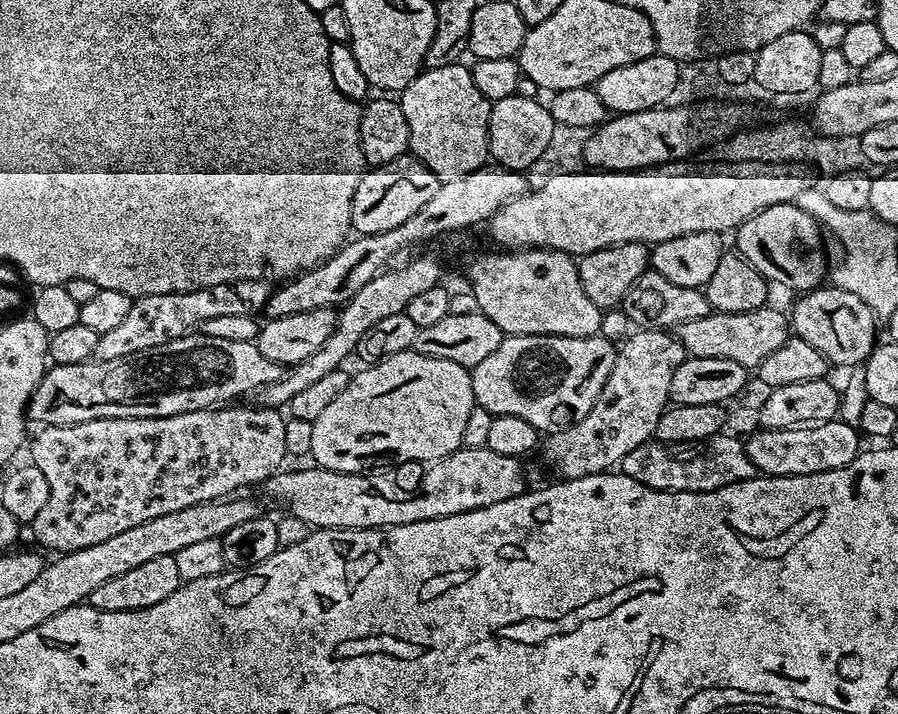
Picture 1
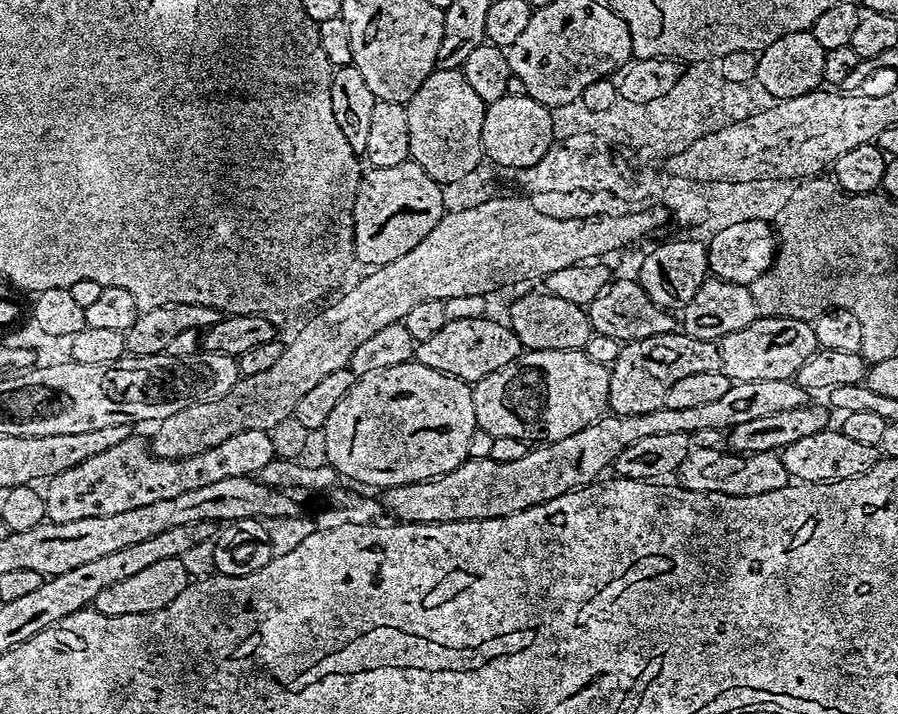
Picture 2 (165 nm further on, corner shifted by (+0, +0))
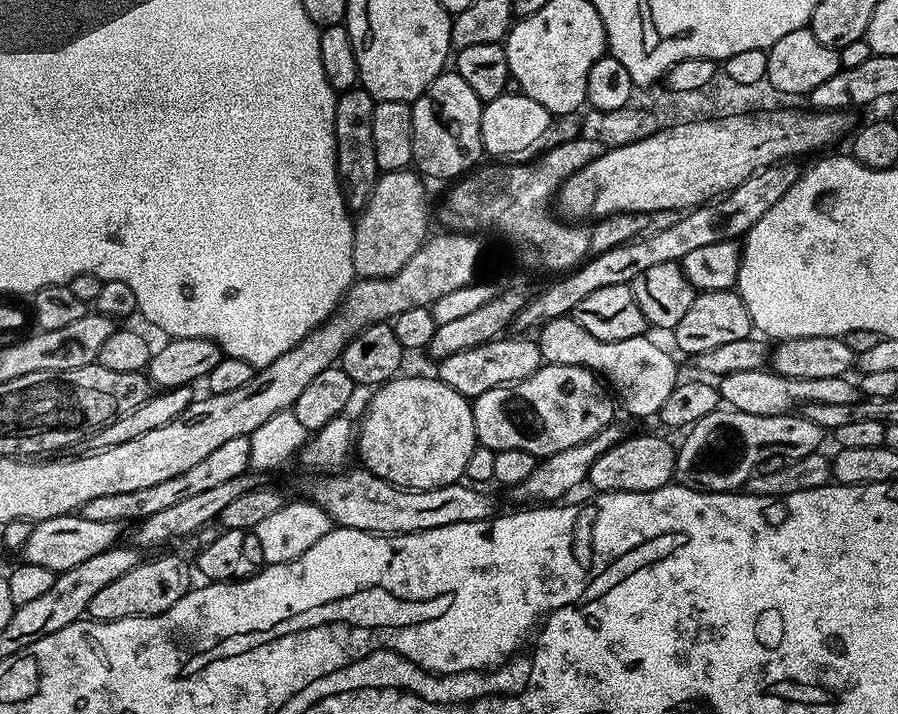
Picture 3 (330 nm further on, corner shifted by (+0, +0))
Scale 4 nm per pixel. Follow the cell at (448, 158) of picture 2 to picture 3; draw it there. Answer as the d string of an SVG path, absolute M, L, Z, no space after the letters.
M445 70L419 98L412 104L412 121L414 122L414 150L412 159L415 167L425 177L433 176L436 180L455 181L469 173L481 163L480 156L484 152L480 137L480 119L482 118L482 102L466 81L455 70Z

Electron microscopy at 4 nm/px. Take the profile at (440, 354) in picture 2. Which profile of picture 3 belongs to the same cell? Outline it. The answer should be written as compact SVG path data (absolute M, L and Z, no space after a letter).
M505 334L482 346L474 346L465 352L450 354L450 358L439 361L438 378L450 390L458 390L458 394L475 398L486 394L486 390L497 388L503 384L514 384L516 381L534 374L540 369L540 345L535 339L525 338L520 334Z

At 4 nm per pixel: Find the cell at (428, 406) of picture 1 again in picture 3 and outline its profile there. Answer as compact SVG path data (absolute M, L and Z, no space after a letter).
M397 375L395 378L388 380L384 384L379 385L375 389L376 392L368 400L368 409L364 412L360 424L358 420L358 435L354 440L354 448L360 452L359 463L363 465L369 472L373 472L378 478L382 478L386 482L390 482L399 488L417 488L418 490L430 490L438 486L446 486L447 484L455 484L464 476L466 470L466 462L470 462L470 454L474 454L474 450L478 446L476 431L474 430L474 418L472 417L472 405L469 397L458 394L458 390L450 390L450 386L446 386L439 378L432 380L428 376L404 376Z

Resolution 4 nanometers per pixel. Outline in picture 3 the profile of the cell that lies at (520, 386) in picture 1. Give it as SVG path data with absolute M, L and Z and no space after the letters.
M545 363L534 374L514 384L486 390L486 394L471 401L476 438L483 447L495 453L526 450L538 458L593 440L613 423L612 404L614 408L609 389L595 372L582 366Z

